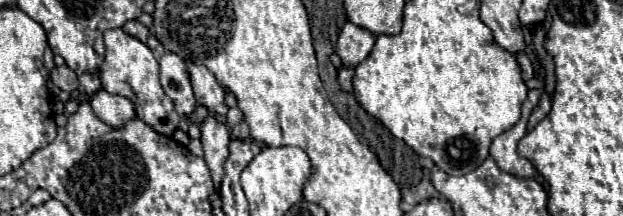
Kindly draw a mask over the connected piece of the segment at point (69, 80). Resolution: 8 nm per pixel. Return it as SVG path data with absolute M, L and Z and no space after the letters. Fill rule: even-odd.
M60 65L60 67L54 67L52 73L50 73L50 79L52 83L62 89L62 91L74 91L78 87L78 77L72 69L68 69L66 65Z

